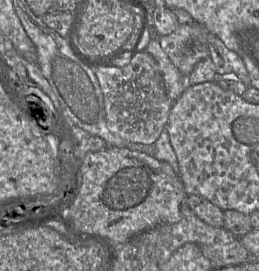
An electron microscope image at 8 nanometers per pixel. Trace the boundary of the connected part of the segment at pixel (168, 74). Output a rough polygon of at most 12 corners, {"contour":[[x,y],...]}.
{"contour":[[158,36],[145,51],[155,59],[169,98],[177,100],[188,86],[162,50]]}

